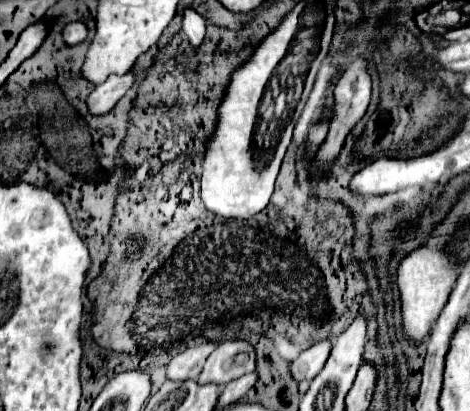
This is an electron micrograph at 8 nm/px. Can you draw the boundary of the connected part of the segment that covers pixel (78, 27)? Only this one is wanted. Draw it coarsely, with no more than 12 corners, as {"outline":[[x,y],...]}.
{"outline":[[71,22],[63,30],[69,46],[85,42],[87,26]]}

